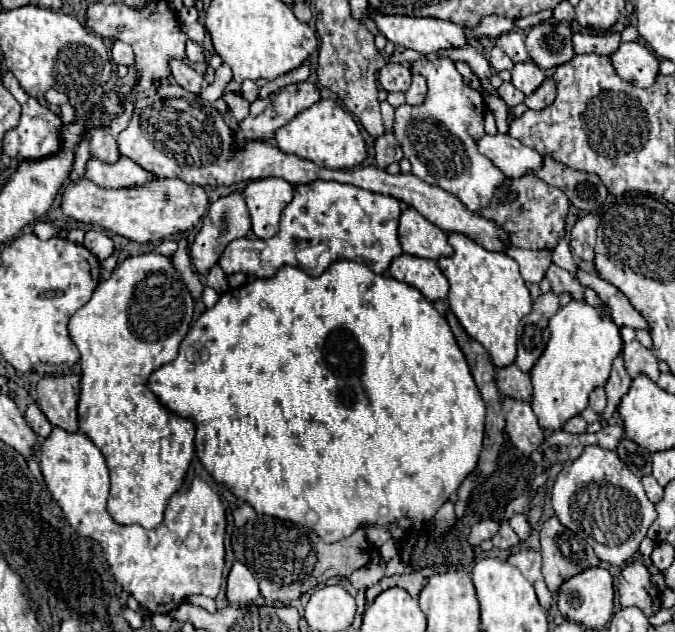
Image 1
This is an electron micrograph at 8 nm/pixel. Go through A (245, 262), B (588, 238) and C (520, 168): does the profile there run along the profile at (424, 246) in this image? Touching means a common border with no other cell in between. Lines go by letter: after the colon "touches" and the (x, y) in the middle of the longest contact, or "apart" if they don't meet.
A: touches (397, 231)
B: apart
C: apart

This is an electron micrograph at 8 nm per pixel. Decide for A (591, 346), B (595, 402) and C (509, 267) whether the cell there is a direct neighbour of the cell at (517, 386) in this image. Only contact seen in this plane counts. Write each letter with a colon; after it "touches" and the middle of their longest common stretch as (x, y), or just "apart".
A: touches (532, 388)
B: apart
C: touches (505, 366)

